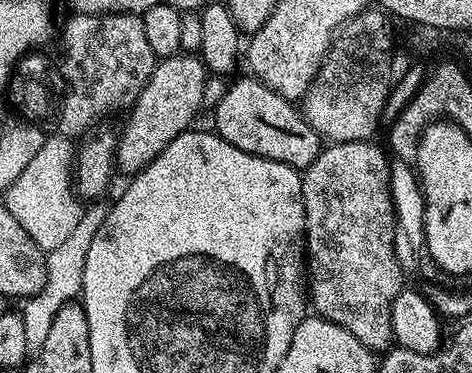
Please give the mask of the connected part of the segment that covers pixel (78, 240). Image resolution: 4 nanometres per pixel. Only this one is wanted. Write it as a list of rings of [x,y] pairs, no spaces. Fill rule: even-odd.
[[[101,201],[88,204],[83,211],[80,221],[73,229],[72,236],[60,244],[60,248],[48,252],[46,263],[46,283],[40,293],[32,295],[22,304],[22,312],[26,321],[26,336],[29,338],[28,350],[39,351],[49,335],[53,318],[57,315],[64,304],[72,302],[81,292],[84,283],[85,260],[88,257],[89,245],[97,235],[97,231],[104,223],[107,216],[108,206]]]

